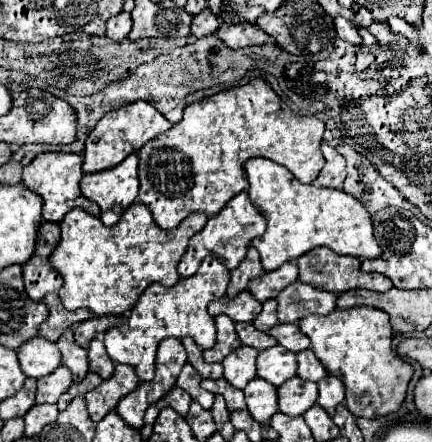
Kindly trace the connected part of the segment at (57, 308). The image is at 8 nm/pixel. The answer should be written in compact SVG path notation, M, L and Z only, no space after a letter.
M50 293L44 297L44 303L48 305L48 319L40 325L40 335L50 339L50 341L58 341L58 337L72 325L78 321L86 321L92 317L92 313L88 309L78 309L78 311L68 311L64 309L62 301L58 299L56 293Z

